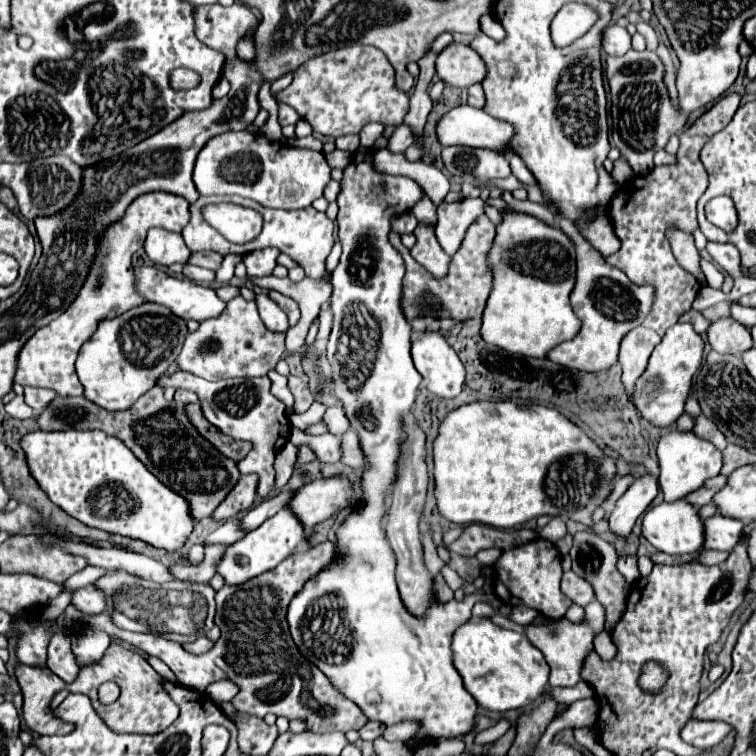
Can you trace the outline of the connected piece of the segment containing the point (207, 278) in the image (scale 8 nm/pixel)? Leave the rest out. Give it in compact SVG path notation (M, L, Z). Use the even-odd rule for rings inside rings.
M184 265L182 269L184 277L192 279L192 281L198 281L198 283L210 283L214 281L214 271L208 271L208 269L202 269L202 267L192 267L192 265Z

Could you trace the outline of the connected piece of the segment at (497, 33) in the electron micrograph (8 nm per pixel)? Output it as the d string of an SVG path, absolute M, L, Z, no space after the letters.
M492 15L480 17L480 29L482 29L482 33L486 33L488 37L492 37L494 41L502 41L502 39L506 37L502 25L500 25Z

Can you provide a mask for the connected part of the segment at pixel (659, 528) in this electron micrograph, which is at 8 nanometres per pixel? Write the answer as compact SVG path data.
M680 499L676 503L660 503L652 507L644 515L642 533L658 551L668 553L668 555L694 553L704 545L704 523L698 515L698 509L692 507L692 503L688 503L686 499Z

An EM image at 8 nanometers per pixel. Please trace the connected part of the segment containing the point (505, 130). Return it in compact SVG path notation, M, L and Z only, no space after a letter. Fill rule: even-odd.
M460 105L440 119L436 133L442 145L466 145L506 153L516 129L506 121L490 117L482 109Z

